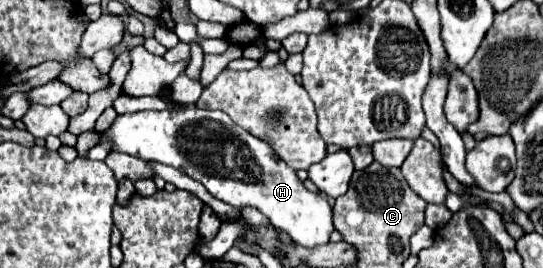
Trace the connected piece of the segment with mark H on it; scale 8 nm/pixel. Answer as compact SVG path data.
M193 105L177 111L139 111L119 115L115 123L101 133L101 137L105 135L113 141L113 151L171 165L201 181L213 197L237 209L259 209L273 223L273 227L283 229L303 247L329 243L329 235L335 227L327 199L319 193L307 191L295 169L281 161L269 143L237 127L227 113L205 111Z

